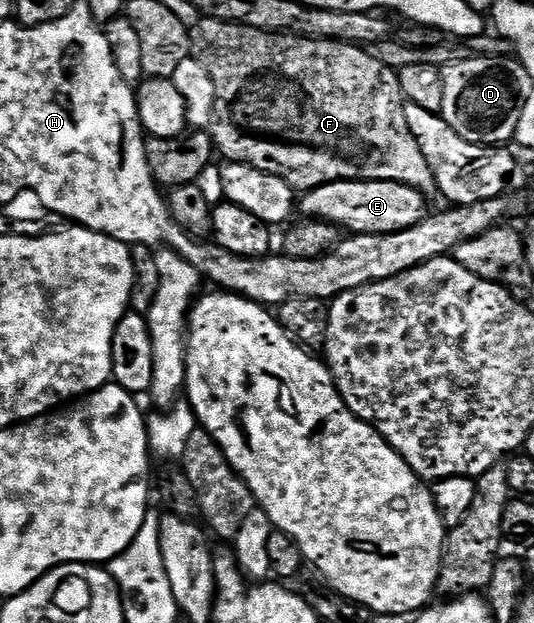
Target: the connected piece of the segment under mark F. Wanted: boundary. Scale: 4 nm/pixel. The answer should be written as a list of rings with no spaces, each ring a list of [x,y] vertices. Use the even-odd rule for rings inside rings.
[[[201,17],[198,24],[189,32],[189,49],[192,58],[197,59],[199,65],[203,65],[203,69],[207,69],[215,85],[215,105],[207,130],[213,137],[216,154],[222,160],[251,165],[263,173],[271,173],[287,181],[287,185],[297,193],[310,191],[319,185],[338,183],[341,179],[395,181],[411,185],[416,191],[422,193],[437,191],[437,183],[433,180],[433,174],[427,165],[427,157],[423,157],[423,149],[419,149],[419,141],[415,141],[410,127],[407,126],[405,94],[401,91],[397,80],[397,71],[383,65],[383,61],[375,61],[375,57],[371,57],[371,53],[364,46],[356,43],[340,43],[334,39],[312,39],[303,35],[288,35],[286,31],[264,31],[246,23]]]

